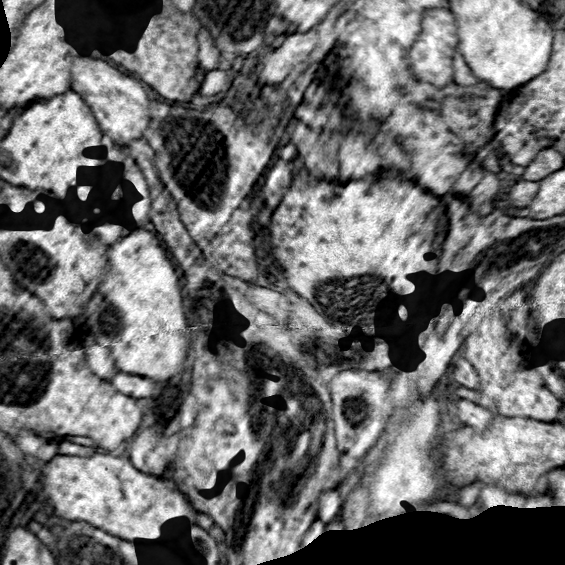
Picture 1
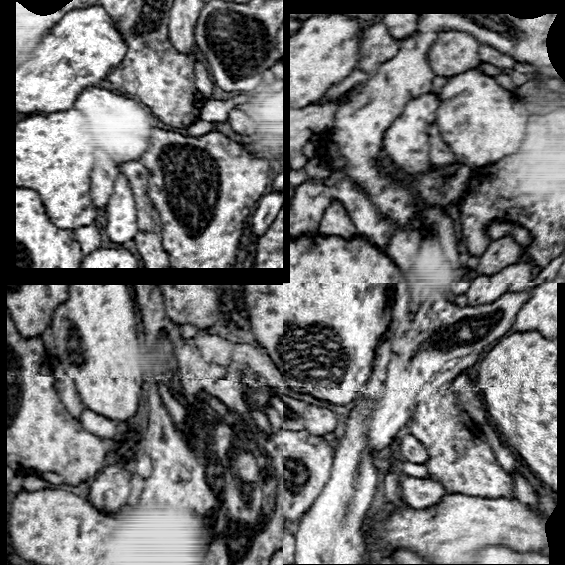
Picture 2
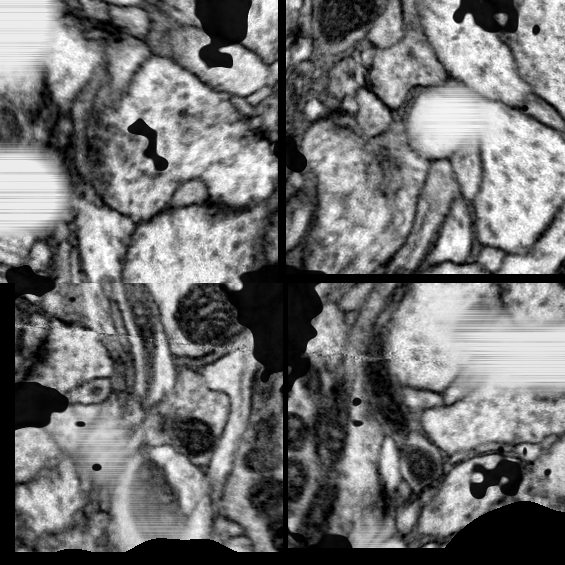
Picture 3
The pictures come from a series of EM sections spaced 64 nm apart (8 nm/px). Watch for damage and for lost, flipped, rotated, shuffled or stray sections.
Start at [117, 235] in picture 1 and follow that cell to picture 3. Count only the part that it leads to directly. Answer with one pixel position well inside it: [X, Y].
[491, 260]

